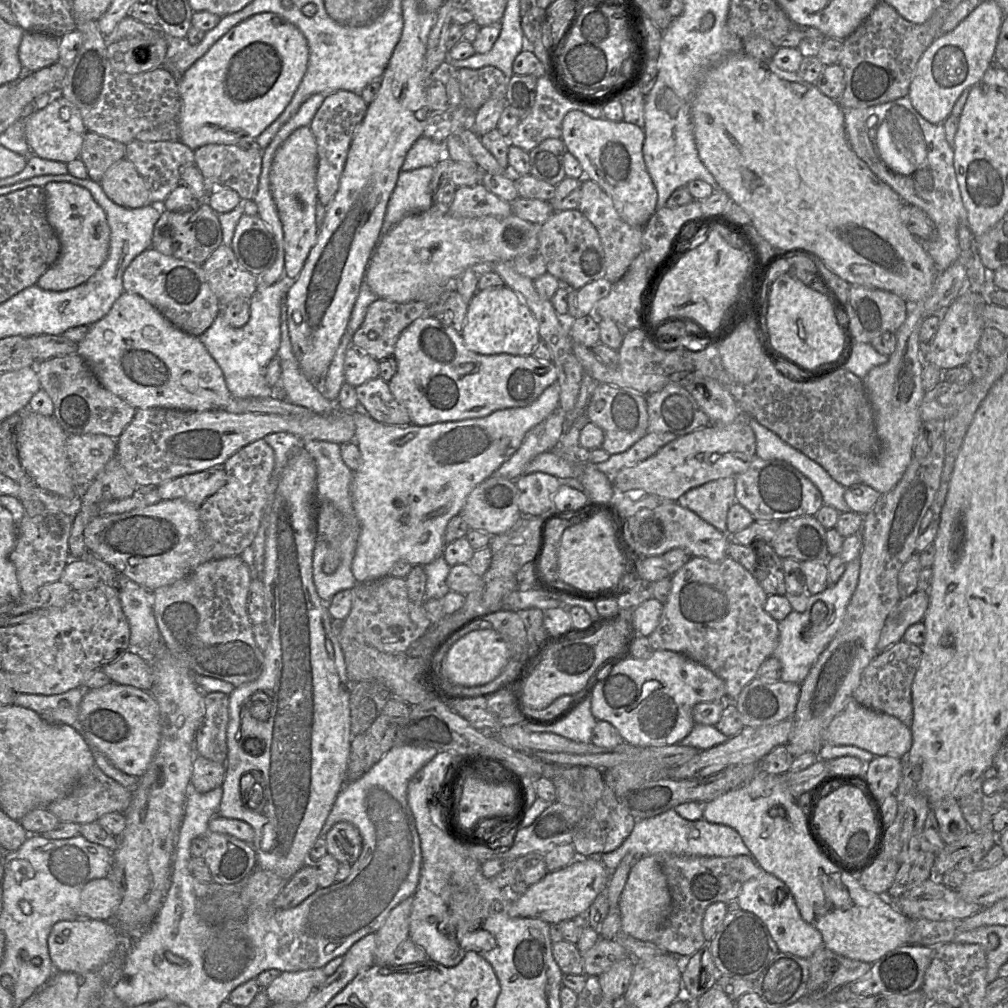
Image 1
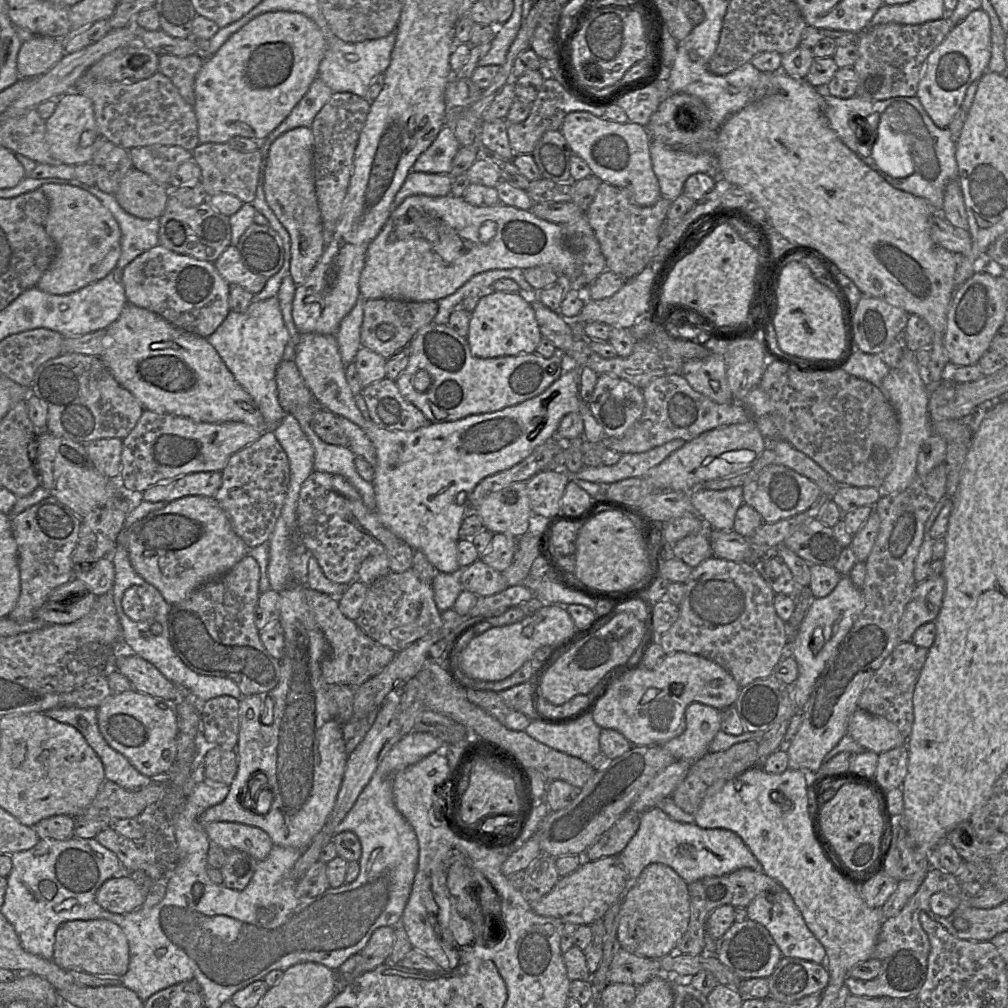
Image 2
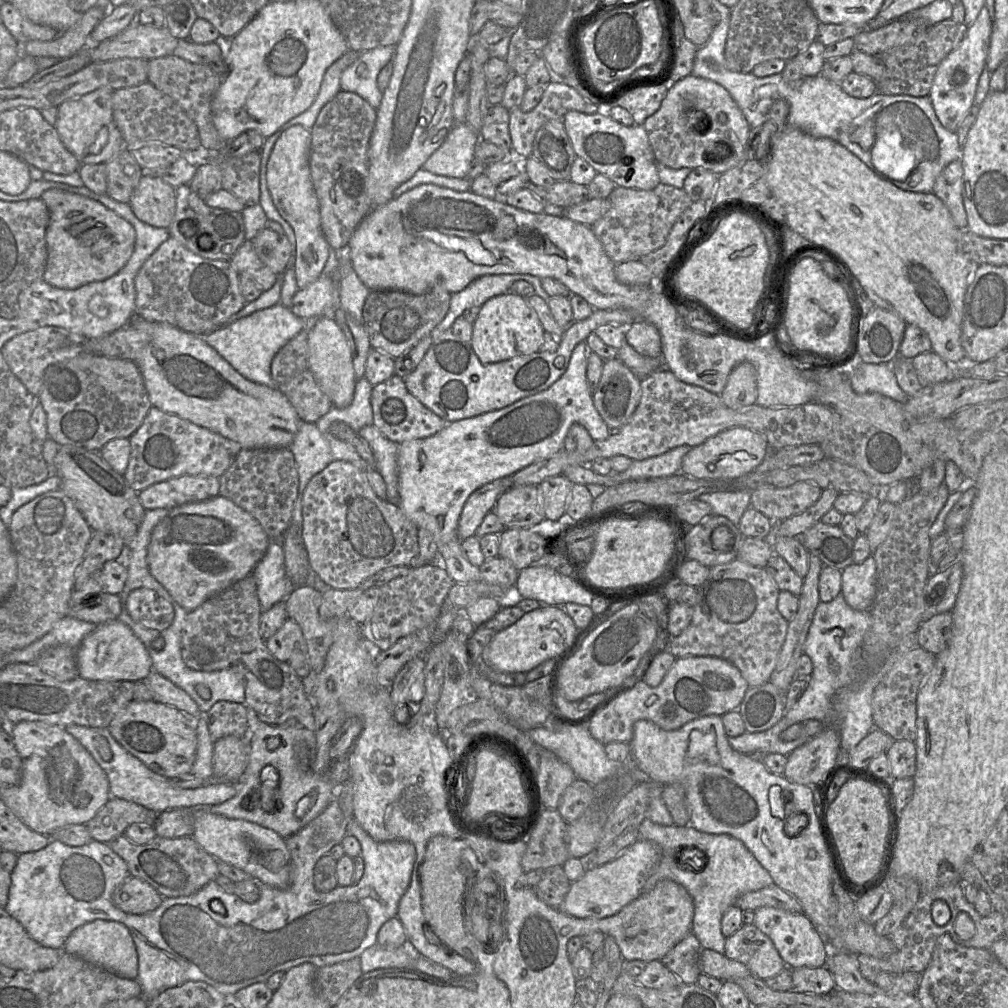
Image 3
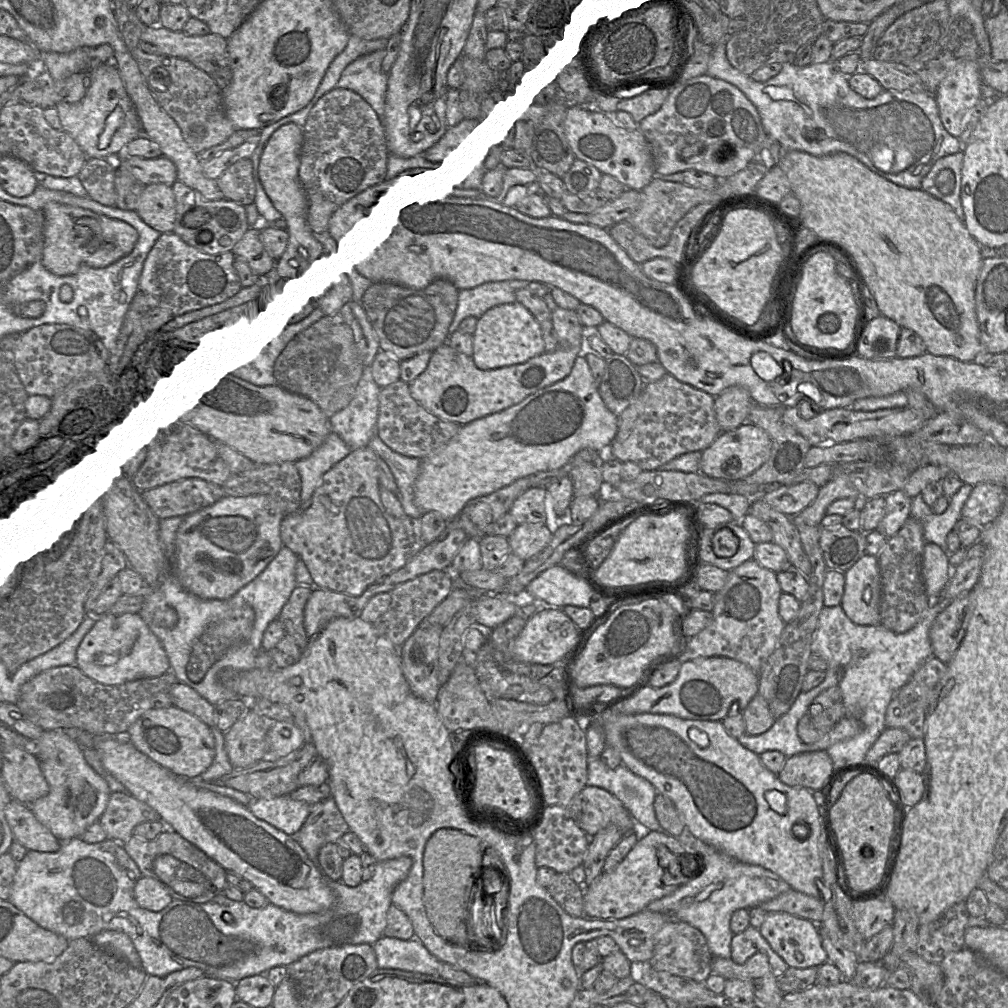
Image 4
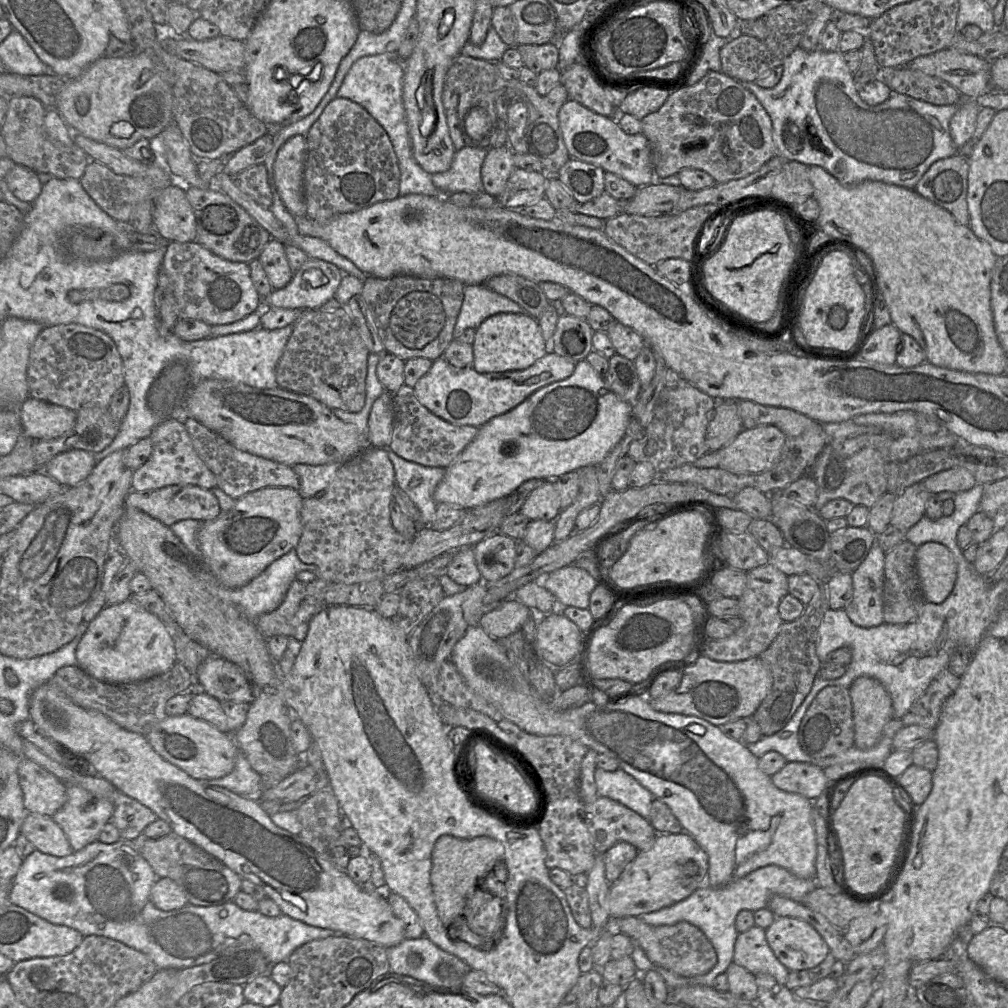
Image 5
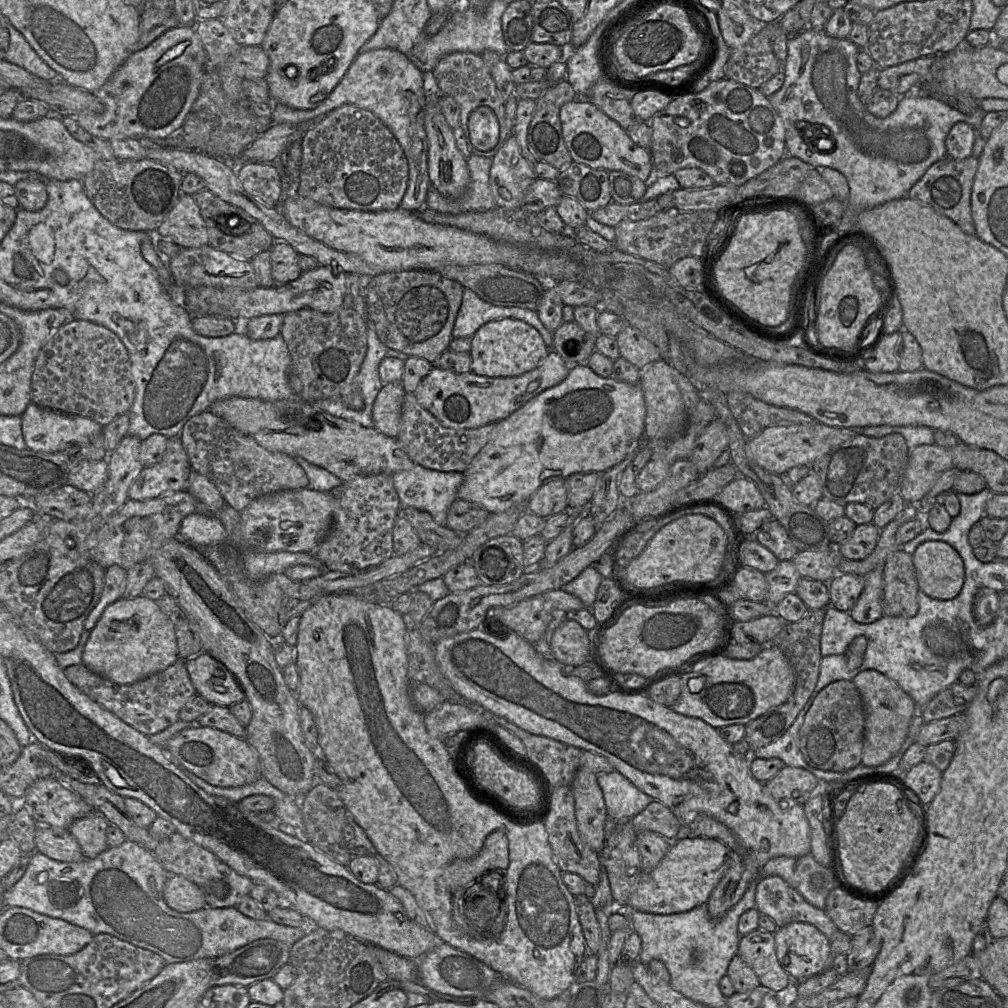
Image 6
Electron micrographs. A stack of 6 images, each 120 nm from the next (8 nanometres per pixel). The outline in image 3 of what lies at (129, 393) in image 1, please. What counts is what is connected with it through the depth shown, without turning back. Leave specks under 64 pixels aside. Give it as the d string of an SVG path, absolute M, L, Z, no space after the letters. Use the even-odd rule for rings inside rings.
M152 323L151 340L134 362L142 374L153 407L218 433L237 442L243 449L289 447L302 420L277 387L255 383L243 377L205 342L204 337L165 323Z

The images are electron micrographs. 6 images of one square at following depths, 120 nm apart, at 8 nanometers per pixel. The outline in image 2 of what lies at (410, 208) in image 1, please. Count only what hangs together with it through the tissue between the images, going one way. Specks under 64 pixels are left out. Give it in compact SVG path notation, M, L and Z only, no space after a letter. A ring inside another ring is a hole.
M410 171L392 202L392 210L413 195L443 197L451 195L453 179L446 174Z

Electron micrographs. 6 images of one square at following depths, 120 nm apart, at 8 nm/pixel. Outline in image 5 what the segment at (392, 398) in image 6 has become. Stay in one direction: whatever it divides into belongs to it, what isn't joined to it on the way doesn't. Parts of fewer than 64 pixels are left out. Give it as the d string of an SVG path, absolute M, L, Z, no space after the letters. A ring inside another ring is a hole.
M385 391L373 403L368 417L367 439L371 446L390 448L393 420L392 393Z

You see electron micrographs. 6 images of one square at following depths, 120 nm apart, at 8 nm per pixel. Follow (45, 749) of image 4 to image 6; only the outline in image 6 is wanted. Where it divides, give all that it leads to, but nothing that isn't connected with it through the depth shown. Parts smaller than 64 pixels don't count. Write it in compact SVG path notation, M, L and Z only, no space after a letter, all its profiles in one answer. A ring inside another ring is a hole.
M94 810L69 827L69 832L77 839L85 858L94 859L109 848L106 833L109 824L102 813Z

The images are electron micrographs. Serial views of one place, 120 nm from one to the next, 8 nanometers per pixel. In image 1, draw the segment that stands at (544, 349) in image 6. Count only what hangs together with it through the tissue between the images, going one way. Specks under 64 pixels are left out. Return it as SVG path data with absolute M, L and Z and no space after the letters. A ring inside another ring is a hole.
M507 286L490 287L474 294L460 334L468 349L481 355L532 355L540 340L537 320L521 296Z

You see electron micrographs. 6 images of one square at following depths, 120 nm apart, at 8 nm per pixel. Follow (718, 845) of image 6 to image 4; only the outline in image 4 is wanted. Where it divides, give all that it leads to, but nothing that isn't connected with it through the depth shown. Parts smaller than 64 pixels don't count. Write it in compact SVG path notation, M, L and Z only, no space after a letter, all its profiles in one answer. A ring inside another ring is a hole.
M662 830L640 831L639 839L626 857L611 872L603 872L589 886L584 887L584 914L588 918L622 919L634 915L653 901L673 893L681 885L695 879L704 870L701 854L688 853L678 838Z

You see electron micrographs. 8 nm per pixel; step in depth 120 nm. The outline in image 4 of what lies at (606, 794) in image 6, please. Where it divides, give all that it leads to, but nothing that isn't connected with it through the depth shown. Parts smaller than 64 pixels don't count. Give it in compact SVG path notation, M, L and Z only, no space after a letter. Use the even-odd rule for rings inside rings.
M588 757L587 772L587 785L602 788L619 799L641 831L661 830L654 811L658 792L649 781L624 765L611 769L600 757Z

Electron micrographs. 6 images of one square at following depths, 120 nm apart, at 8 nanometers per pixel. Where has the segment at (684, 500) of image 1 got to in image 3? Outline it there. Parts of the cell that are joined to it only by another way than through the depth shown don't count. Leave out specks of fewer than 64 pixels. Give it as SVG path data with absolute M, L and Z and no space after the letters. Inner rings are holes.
M751 491L704 493L697 499L709 504L713 515L724 516L738 526L743 513L750 507Z

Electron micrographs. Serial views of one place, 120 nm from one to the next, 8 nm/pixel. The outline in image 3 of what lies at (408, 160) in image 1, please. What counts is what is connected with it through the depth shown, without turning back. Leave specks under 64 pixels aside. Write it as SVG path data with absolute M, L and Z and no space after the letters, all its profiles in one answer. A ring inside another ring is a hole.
M456 123L450 129L442 145L430 155L421 168L438 176L466 178L479 141L479 134L466 123Z

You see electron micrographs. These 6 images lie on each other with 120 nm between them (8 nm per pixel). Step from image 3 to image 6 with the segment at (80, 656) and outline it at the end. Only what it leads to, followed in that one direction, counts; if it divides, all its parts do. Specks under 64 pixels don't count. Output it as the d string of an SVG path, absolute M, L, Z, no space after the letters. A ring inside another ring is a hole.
M145 596L132 599L120 598L102 613L82 654L82 664L96 674L114 683L130 685L151 675L162 672L178 660L175 629L170 619L160 610L154 600Z

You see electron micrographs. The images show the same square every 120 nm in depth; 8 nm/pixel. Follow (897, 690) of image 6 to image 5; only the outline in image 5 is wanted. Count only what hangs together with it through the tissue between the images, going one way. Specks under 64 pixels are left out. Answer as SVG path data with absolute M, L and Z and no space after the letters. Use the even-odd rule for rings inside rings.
M867 676L856 678L849 693L853 708L854 746L869 750L877 745L885 725L894 717L891 696L878 680Z

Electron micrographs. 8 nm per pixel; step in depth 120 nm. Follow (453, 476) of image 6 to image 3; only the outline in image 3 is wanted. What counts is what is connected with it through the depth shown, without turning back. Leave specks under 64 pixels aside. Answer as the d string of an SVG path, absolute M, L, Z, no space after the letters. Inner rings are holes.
M373 424L362 427L357 434L365 439L372 449L375 469L386 484L386 500L398 505L398 444L387 439Z

